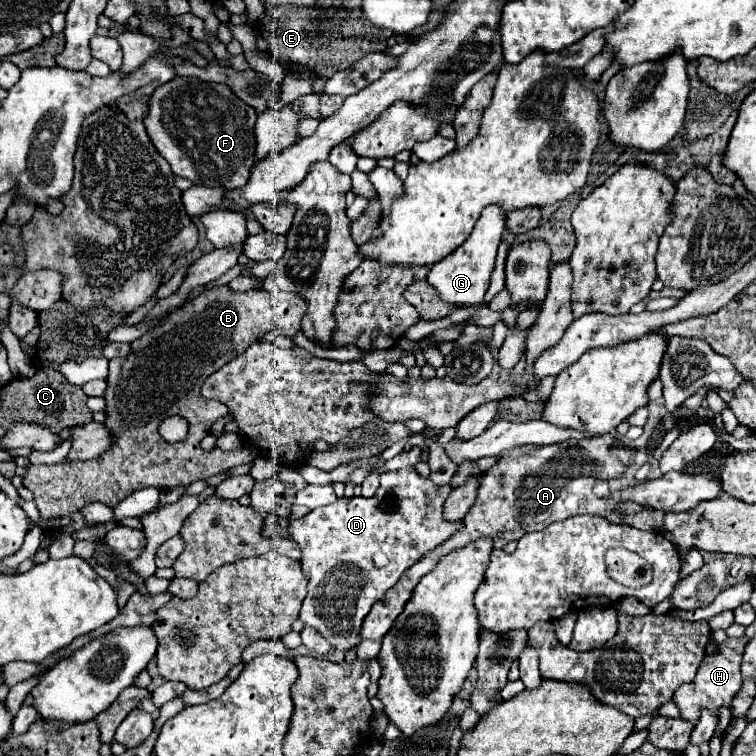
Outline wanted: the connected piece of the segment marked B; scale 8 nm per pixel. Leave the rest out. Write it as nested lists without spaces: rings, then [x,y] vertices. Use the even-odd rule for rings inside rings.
[[[213,287],[203,291],[199,297],[187,301],[181,309],[169,313],[163,323],[153,325],[145,335],[131,343],[131,351],[125,357],[117,357],[109,361],[107,389],[105,389],[105,429],[111,433],[111,447],[101,453],[101,457],[87,461],[63,461],[45,469],[45,465],[29,465],[23,475],[23,487],[33,491],[33,501],[39,509],[39,517],[43,521],[59,519],[69,513],[81,511],[85,505],[99,501],[107,507],[115,507],[125,497],[129,497],[135,489],[143,487],[179,487],[189,485],[199,479],[209,479],[221,471],[227,471],[235,466],[251,463],[254,458],[250,452],[241,447],[234,451],[216,449],[214,453],[201,448],[200,442],[205,433],[209,433],[211,425],[225,417],[229,409],[225,409],[219,401],[209,401],[201,397],[201,385],[209,373],[215,373],[223,363],[229,363],[233,357],[243,353],[251,343],[261,341],[265,333],[277,331],[281,335],[293,337],[301,329],[301,317],[305,315],[307,303],[295,293],[269,293],[267,289],[251,289],[245,293],[235,293],[229,287]],[[179,415],[189,423],[189,433],[179,443],[167,443],[157,427],[165,417]]]

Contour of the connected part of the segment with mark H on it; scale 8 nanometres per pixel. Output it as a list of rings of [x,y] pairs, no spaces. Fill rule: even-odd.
[[[747,637],[725,639],[725,641],[719,645],[719,651],[717,651],[717,653],[707,655],[707,657],[701,661],[693,683],[681,685],[681,687],[673,693],[673,703],[679,707],[681,719],[697,725],[703,709],[715,713],[717,717],[719,717],[719,709],[721,709],[721,707],[729,707],[729,709],[731,709],[731,701],[733,701],[735,693],[739,693],[739,689],[743,687],[741,659],[743,659],[743,649],[745,649],[747,641],[749,641]]]

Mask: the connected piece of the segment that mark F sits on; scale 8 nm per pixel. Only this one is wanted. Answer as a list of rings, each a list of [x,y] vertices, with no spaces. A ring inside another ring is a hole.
[[[175,77],[165,85],[159,85],[151,95],[149,115],[145,117],[145,129],[163,155],[163,159],[171,165],[171,171],[179,177],[189,179],[193,185],[205,187],[225,187],[225,189],[239,189],[247,183],[251,175],[251,167],[255,165],[255,119],[257,113],[243,101],[239,101],[227,85],[219,83],[205,83],[197,77]]]

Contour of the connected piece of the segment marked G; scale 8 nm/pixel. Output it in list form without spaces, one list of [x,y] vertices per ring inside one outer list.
[[[489,205],[487,209],[483,209],[469,239],[451,255],[447,255],[445,259],[441,259],[431,267],[427,281],[433,285],[433,289],[443,301],[455,307],[475,307],[483,303],[483,295],[489,287],[489,277],[493,271],[493,263],[503,231],[505,231],[505,215],[497,205]]]

